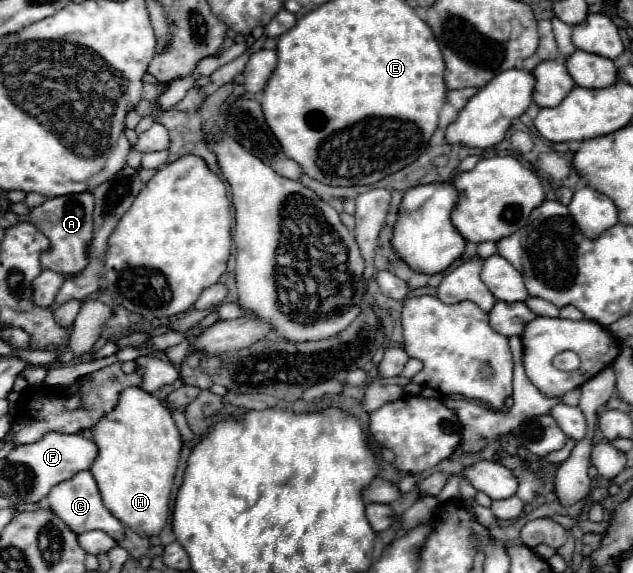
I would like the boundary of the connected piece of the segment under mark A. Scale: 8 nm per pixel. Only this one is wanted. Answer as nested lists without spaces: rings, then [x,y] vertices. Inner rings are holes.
[[[79,193],[73,197],[53,197],[29,213],[29,221],[49,239],[49,249],[41,253],[41,267],[61,273],[65,277],[77,277],[89,263],[89,243],[93,241],[93,195]]]

